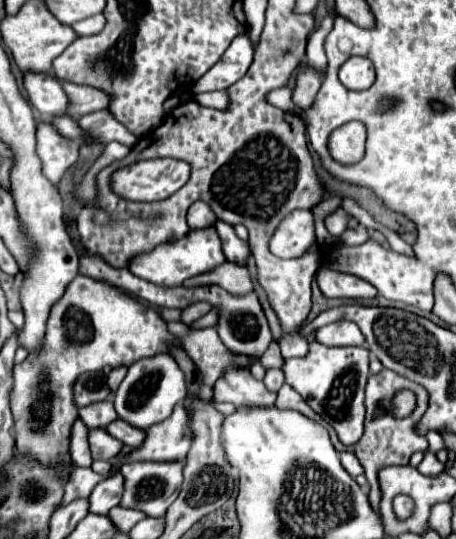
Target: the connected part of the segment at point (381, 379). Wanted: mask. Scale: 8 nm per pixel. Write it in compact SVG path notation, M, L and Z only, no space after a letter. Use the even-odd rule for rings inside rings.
M384 368L384 370L380 370L378 374L372 374L370 378L368 378L368 386L366 386L366 422L364 422L364 436L354 444L354 446L346 446L346 444L342 444L340 440L338 440L338 436L334 434L334 428L328 424L328 422L324 422L312 408L294 408L294 410L298 410L300 414L304 414L304 416L308 416L308 418L312 418L312 420L316 420L316 422L320 422L322 426L328 426L326 430L330 432L330 438L332 438L332 444L336 446L336 450L352 450L356 456L358 456L358 460L360 460L360 464L364 466L364 474L366 474L366 478L368 478L368 482L370 482L370 504L378 510L378 502L380 502L380 488L378 488L378 470L382 468L382 466L390 466L390 464L408 464L408 460L410 460L410 456L414 454L414 452L418 452L418 450L426 450L428 448L428 442L426 442L426 438L422 438L422 436L418 436L416 432L414 432L414 424L422 418L422 414L424 414L424 410L428 408L428 394L426 394L426 390L422 390L422 386L420 384L416 384L416 382L412 382L412 380L408 380L408 378L404 378L404 376L400 376L400 374L396 374L394 370L388 370L388 368ZM400 390L412 390L414 394L416 394L416 408L414 408L414 412L410 414L410 416L406 416L406 418L396 418L394 416L394 406L392 406L392 400L394 400L394 396L396 396L396 392L400 392Z

